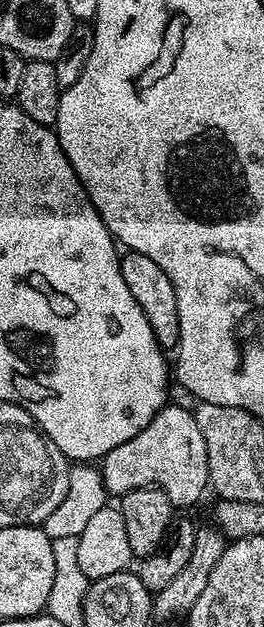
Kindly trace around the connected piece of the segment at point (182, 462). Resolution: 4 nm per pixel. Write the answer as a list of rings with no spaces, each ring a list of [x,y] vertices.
[[[166,404],[153,417],[151,424],[139,432],[139,436],[131,436],[131,440],[119,444],[119,448],[111,448],[111,452],[100,459],[99,471],[109,496],[155,486],[166,494],[175,508],[195,505],[205,490],[210,489],[207,444],[203,441],[203,432],[199,432],[199,424],[195,424],[192,409],[184,410],[173,404]]]

